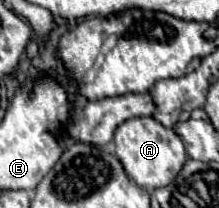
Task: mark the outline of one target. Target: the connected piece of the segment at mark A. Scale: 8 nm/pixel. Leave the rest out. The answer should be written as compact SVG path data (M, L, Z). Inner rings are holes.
M134 117L124 121L114 133L114 143L116 143L116 157L122 161L128 177L138 187L150 191L166 187L180 173L182 165L188 159L178 133L174 133L174 129L166 129L154 117Z

